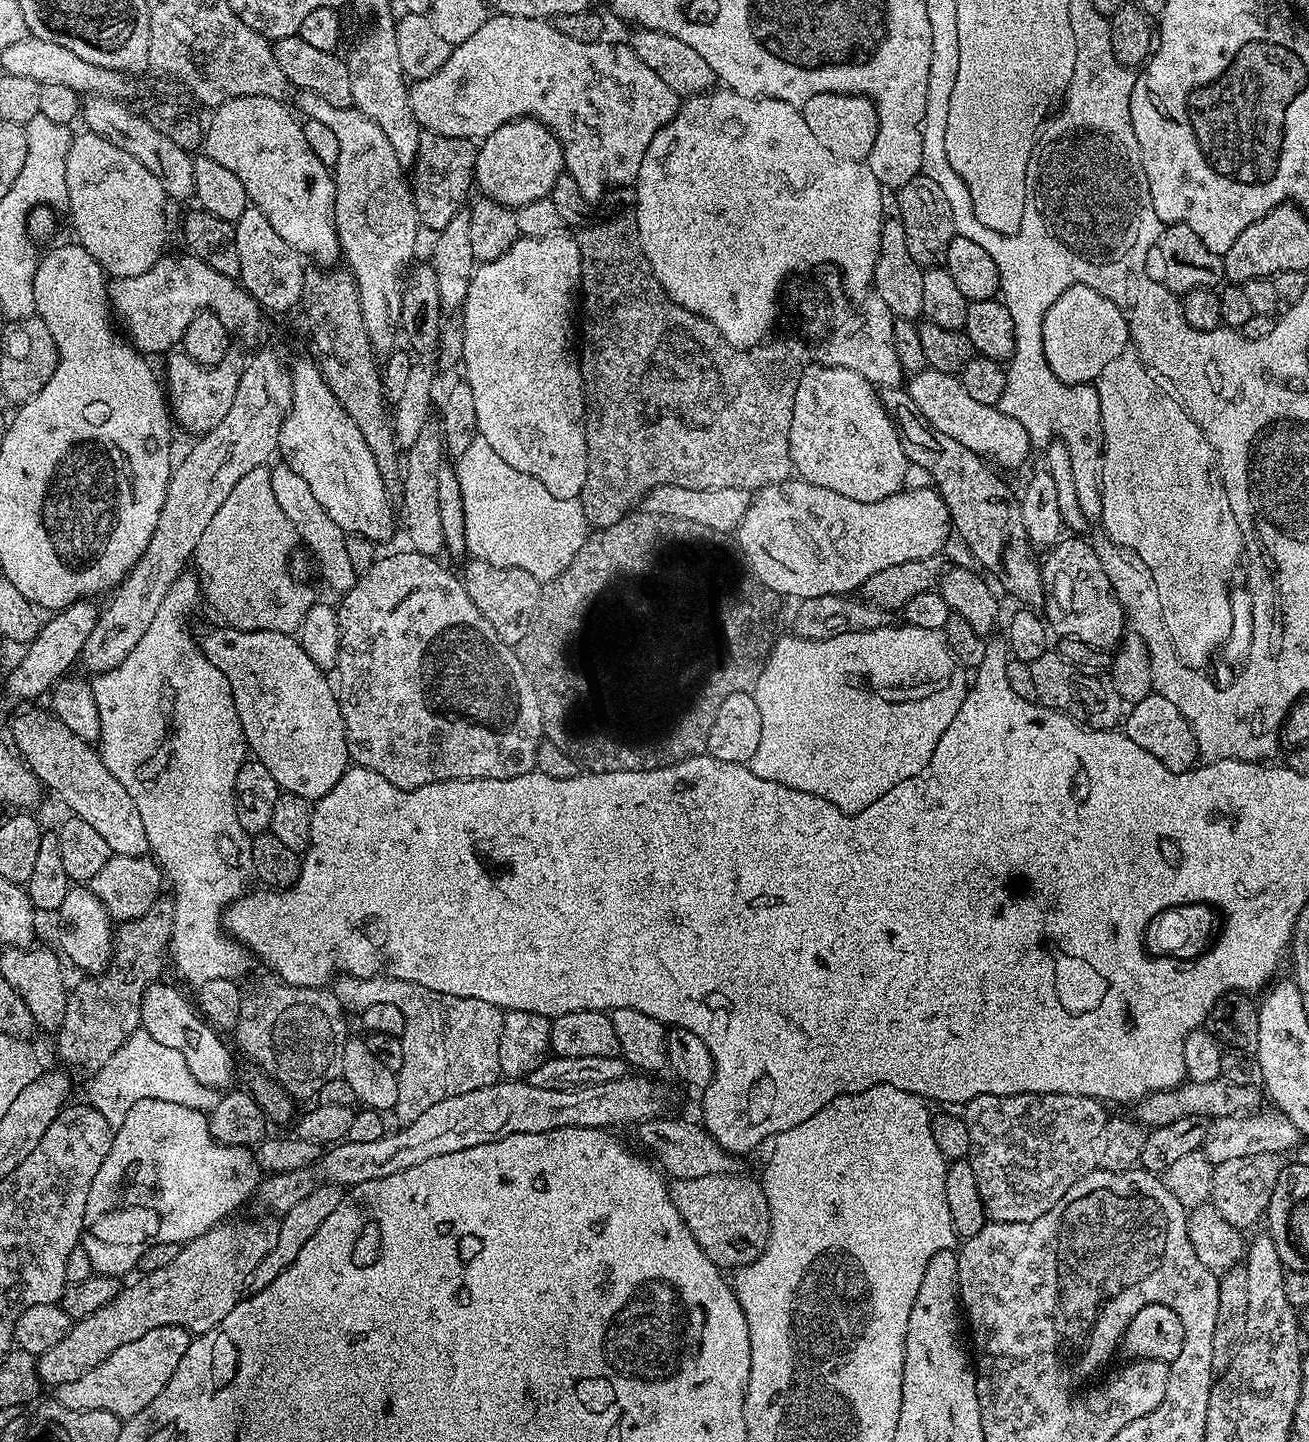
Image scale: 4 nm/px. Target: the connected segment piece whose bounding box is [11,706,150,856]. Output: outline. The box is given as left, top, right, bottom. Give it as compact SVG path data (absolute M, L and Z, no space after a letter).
M36 706L29 708L32 708L29 712L20 712L13 718L11 743L29 770L38 777L41 785L47 791L49 788L50 791L56 792L57 798L69 808L67 811L71 815L82 818L82 822L88 823L104 839L106 846L110 846L113 856L122 854L148 856L150 849L146 830L142 826L142 818L138 814L138 806L134 806L134 798L126 794L126 786L122 786L122 782L118 782L118 778L114 778L114 774L106 770L106 762L102 762L99 751L89 741L78 738L74 730L67 728L63 722L56 719L55 715L43 716Z

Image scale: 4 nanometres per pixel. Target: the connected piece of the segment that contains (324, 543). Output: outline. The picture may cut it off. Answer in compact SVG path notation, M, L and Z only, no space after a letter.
M280 462L277 465L277 468L271 469L271 478L274 499L278 502L282 514L292 524L303 546L305 544L312 551L312 556L320 567L321 578L336 591L336 594L350 591L356 585L358 574L347 553L348 536L340 529L338 522L334 522L334 518L330 518L330 514L326 514L326 510L318 506L318 498L310 494L310 486L306 486L305 480L299 474L294 474L294 470L290 470L287 464Z

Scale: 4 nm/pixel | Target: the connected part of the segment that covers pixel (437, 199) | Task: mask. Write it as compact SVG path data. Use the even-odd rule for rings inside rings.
M427 130L421 131L410 185L417 218L425 229L433 228L433 233L438 234L450 226L450 218L454 218L454 214L458 214L469 203L473 195L472 188L474 192L477 151L477 145L471 139L434 136Z

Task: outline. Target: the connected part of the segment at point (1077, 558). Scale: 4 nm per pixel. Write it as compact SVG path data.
M1061 538L1047 549L1045 556L1048 557L1040 564L1040 582L1044 591L1042 616L1049 629L1057 637L1072 637L1096 649L1108 650L1111 649L1111 644L1119 645L1126 632L1126 617L1123 606L1115 596L1115 590L1111 588L1110 581L1102 570L1095 547L1084 540Z

